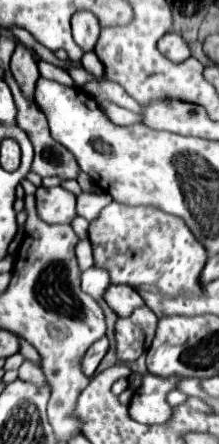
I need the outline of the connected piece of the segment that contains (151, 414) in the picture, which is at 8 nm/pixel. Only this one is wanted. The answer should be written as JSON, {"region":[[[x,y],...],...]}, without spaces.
{"region":[[[152,373],[142,375],[142,385],[134,391],[130,401],[130,415],[138,423],[164,425],[172,419],[172,405],[166,401],[168,393],[178,387],[184,377],[158,377]]]}

